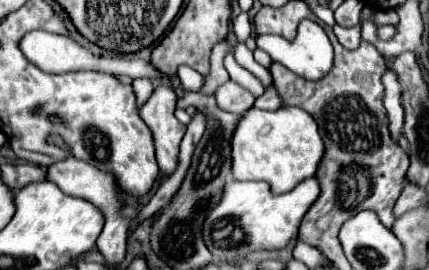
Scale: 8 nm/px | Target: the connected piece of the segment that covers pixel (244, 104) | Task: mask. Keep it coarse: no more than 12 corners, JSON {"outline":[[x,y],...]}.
{"outline":[[232,80],[218,86],[218,108],[244,114],[254,96]]}

